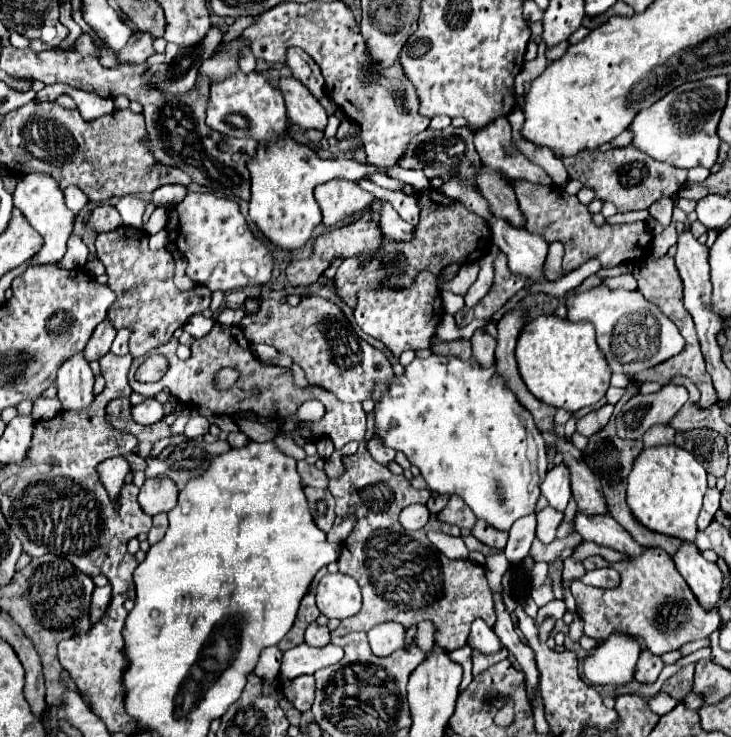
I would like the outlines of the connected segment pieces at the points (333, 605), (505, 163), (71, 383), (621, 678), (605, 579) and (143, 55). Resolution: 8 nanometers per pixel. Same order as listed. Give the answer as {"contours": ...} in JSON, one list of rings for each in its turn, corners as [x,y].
{"contours":[[[[342,572],[326,574],[316,586],[316,604],[324,616],[344,620],[360,610],[360,588],[354,578]]],[[[506,118],[492,122],[474,136],[476,150],[484,166],[506,174],[512,180],[530,180],[538,184],[552,184],[552,178],[536,164],[532,164],[512,144],[512,130]]],[[[78,352],[66,360],[58,370],[58,400],[62,402],[64,410],[80,412],[86,410],[94,400],[94,376],[86,362],[86,358]]],[[[612,632],[608,640],[598,646],[582,660],[584,682],[592,686],[622,686],[634,680],[634,668],[642,654],[642,646],[636,638],[622,632]]],[[[600,568],[600,570],[586,572],[582,582],[590,586],[600,586],[600,588],[614,588],[620,582],[620,576],[612,568]]],[[[140,32],[140,44],[128,44],[116,56],[120,64],[142,64],[150,54],[154,54],[152,36],[146,32]]]]}

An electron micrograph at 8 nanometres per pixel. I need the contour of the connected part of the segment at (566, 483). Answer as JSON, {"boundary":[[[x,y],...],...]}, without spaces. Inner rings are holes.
{"boundary":[[[554,466],[548,476],[544,478],[542,486],[540,486],[542,494],[546,496],[548,504],[552,508],[556,508],[558,512],[564,512],[566,510],[566,504],[570,500],[570,478],[568,478],[568,470],[566,466]]]}

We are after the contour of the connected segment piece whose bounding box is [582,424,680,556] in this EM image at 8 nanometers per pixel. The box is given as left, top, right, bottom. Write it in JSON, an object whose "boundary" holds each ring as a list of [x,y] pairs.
{"boundary":[[[608,424],[606,428],[602,428],[600,432],[596,432],[596,436],[590,436],[588,438],[588,446],[586,450],[582,452],[582,462],[592,468],[592,472],[600,478],[602,482],[602,494],[608,502],[608,514],[640,544],[640,546],[658,546],[658,548],[664,548],[670,556],[678,550],[680,546],[680,540],[674,538],[674,536],[666,536],[666,534],[660,534],[660,532],[650,532],[648,528],[642,528],[642,524],[638,524],[638,520],[634,520],[634,514],[630,512],[628,504],[626,504],[626,480],[628,480],[628,474],[632,470],[632,462],[634,458],[638,456],[638,452],[642,450],[642,440],[622,440],[616,436],[614,432],[614,426]]]}

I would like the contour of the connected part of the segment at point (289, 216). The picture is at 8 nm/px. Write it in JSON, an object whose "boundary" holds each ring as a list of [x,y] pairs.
{"boundary":[[[284,140],[272,148],[258,146],[256,156],[248,162],[252,176],[252,198],[250,198],[250,218],[258,230],[282,250],[302,250],[312,238],[314,228],[320,224],[320,208],[314,198],[314,188],[332,178],[360,180],[366,174],[376,174],[380,168],[370,164],[360,164],[354,158],[332,158],[320,160],[310,146],[296,140]]]}

